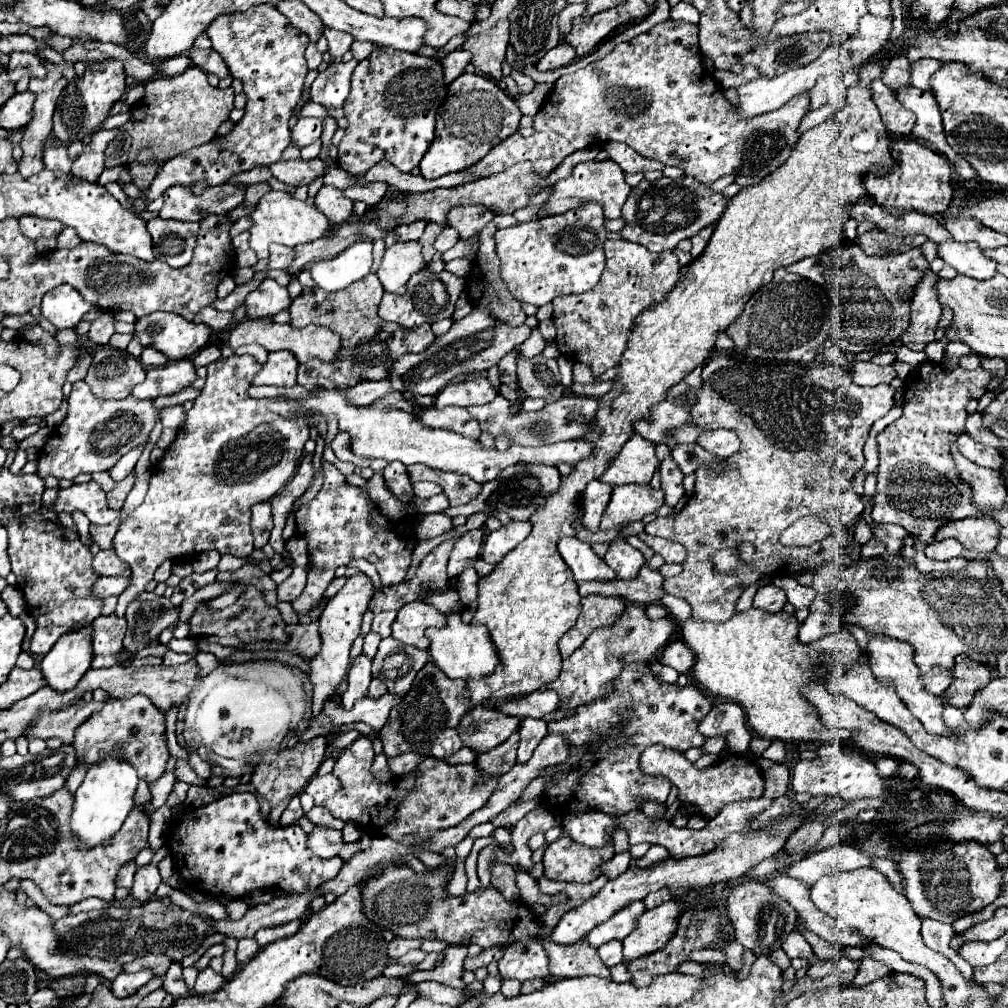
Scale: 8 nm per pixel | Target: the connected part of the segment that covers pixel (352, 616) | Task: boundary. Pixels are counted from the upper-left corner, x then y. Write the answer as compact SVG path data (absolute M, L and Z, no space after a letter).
M357 572L347 580L347 584L341 588L341 592L327 602L321 618L319 618L319 636L321 636L321 652L311 660L311 684L313 684L313 714L321 712L321 704L330 699L333 694L331 688L337 688L343 680L345 668L349 666L349 650L355 642L355 638L361 632L361 620L367 610L369 600L375 594L375 586L371 578L363 572Z

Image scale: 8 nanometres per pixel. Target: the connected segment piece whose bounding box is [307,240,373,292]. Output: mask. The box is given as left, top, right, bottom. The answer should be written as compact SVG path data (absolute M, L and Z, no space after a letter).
M363 240L351 244L333 260L313 262L307 268L315 284L327 292L337 292L347 288L349 284L365 278L373 264L373 242Z

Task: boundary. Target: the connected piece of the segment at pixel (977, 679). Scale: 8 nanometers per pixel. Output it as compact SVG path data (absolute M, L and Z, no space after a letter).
M963 656L957 658L953 668L953 682L947 692L943 692L943 700L955 708L967 708L973 700L973 694L991 682L993 672L997 670L978 662L971 662Z

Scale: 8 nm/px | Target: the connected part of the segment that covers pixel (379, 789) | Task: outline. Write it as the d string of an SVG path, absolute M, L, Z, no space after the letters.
M359 736L339 754L333 774L339 776L343 788L325 802L325 808L329 808L335 818L345 822L351 820L359 828L377 830L377 836L389 836L395 842L403 842L405 836L413 836L413 840L409 840L411 848L423 848L423 844L429 842L437 830L451 828L475 810L483 808L497 784L497 778L485 778L485 782L479 784L479 772L475 764L451 766L445 760L425 758L415 770L417 780L413 788L403 790L399 780L379 782L373 776L373 758L375 754L369 736Z

